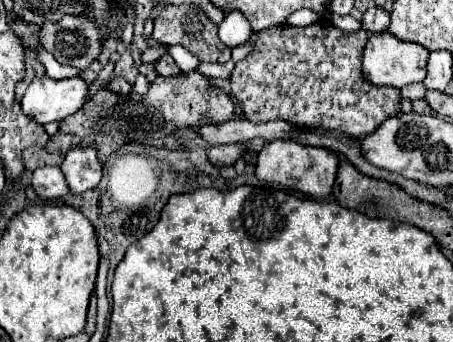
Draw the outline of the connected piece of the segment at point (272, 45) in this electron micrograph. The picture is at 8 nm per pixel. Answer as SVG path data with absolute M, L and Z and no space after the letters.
M318 21L308 27L290 27L278 25L272 29L264 29L256 33L252 43L252 51L246 59L238 61L230 75L230 89L240 105L244 117L252 123L266 121L290 121L306 127L322 127L332 131L342 131L350 137L366 137L372 135L388 117L400 115L402 95L392 87L376 87L364 81L360 73L360 59L366 47L368 33L364 29L356 33L344 33L334 27L330 21Z

